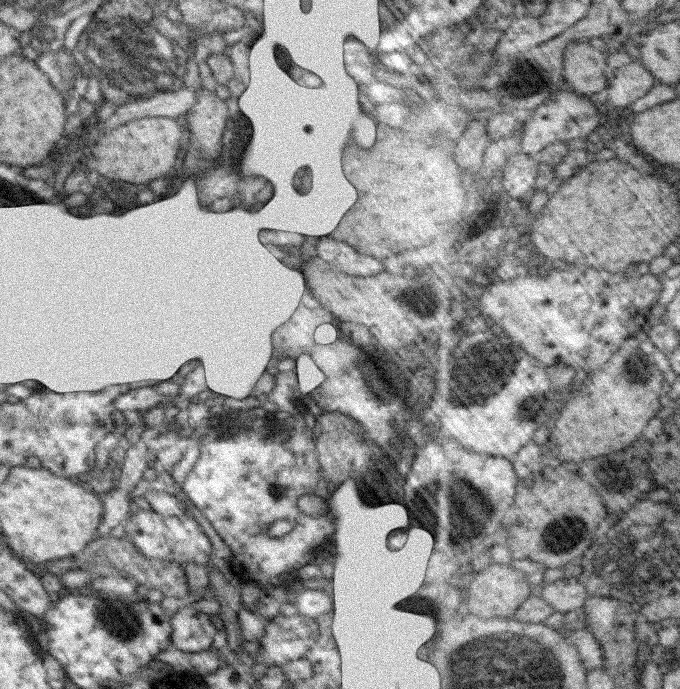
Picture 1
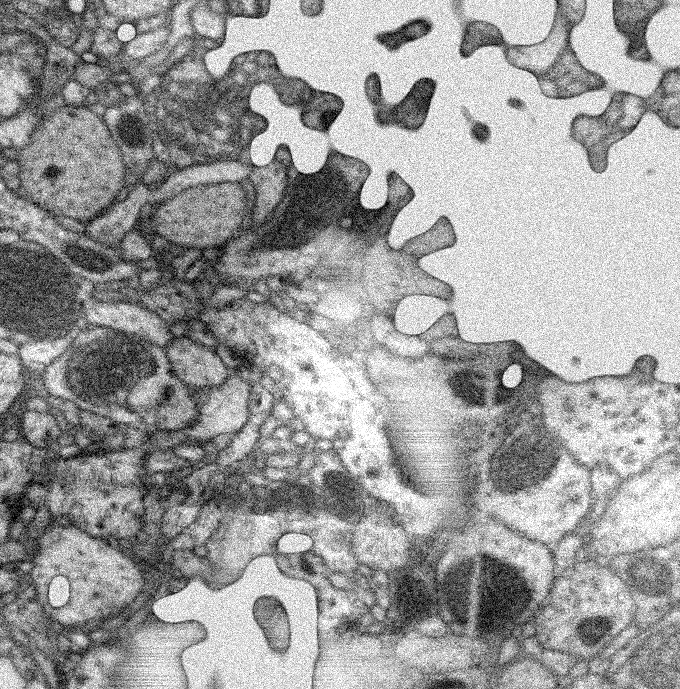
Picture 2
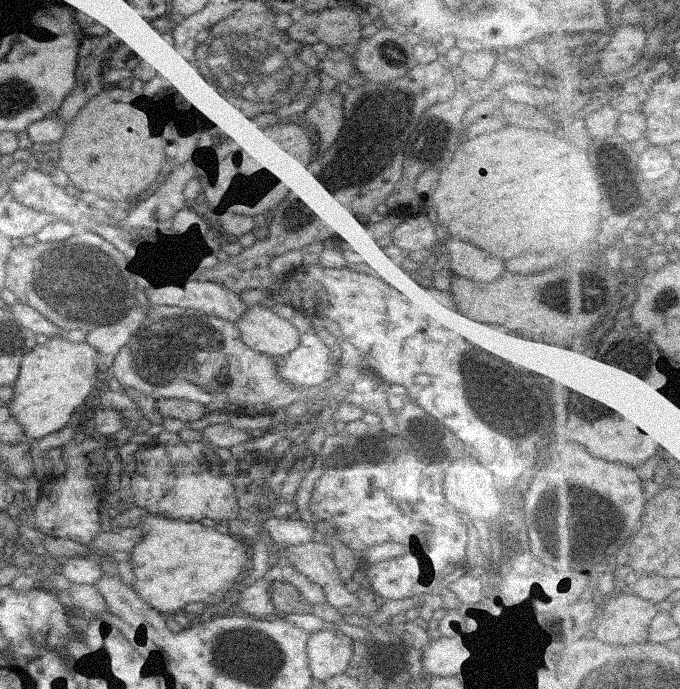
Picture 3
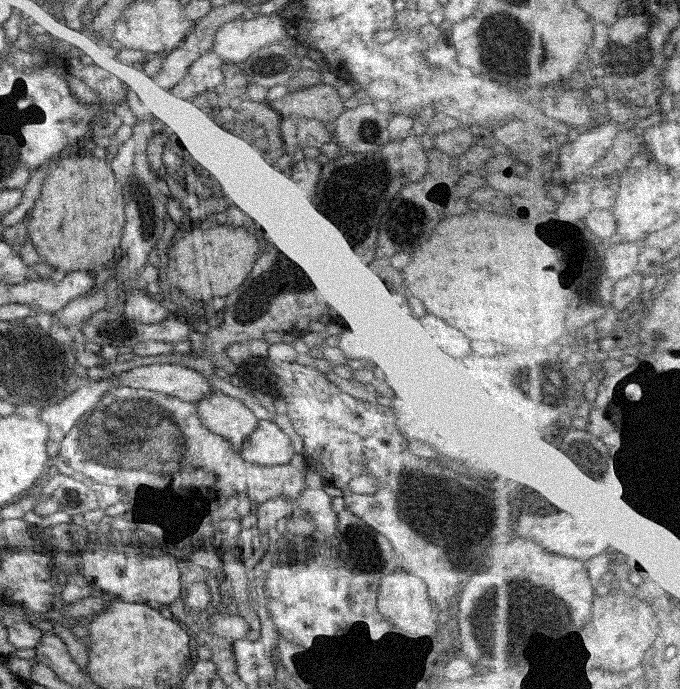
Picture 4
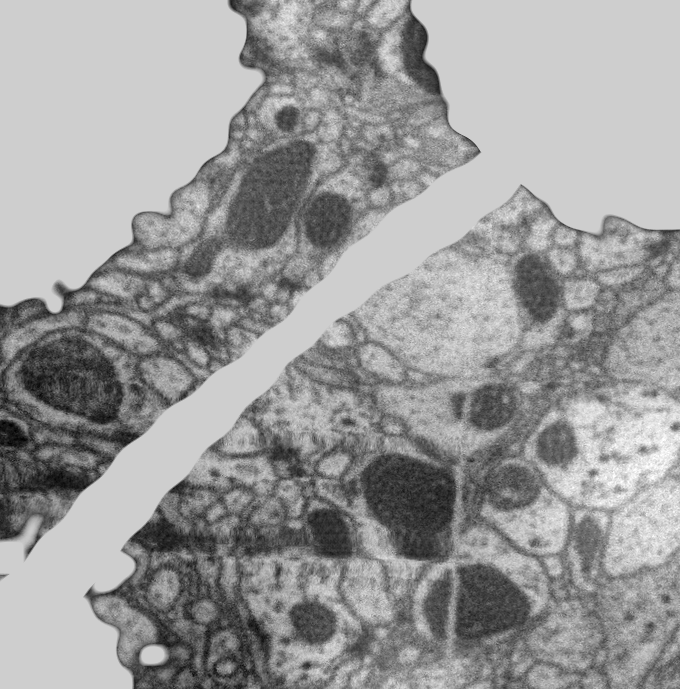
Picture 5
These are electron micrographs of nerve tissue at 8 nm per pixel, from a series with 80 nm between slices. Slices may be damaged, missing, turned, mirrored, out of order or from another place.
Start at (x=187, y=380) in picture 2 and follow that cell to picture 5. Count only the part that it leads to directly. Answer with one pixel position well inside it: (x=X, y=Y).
(x=163, y=373)

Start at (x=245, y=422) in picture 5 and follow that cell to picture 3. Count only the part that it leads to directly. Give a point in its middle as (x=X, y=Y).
(x=307, y=367)

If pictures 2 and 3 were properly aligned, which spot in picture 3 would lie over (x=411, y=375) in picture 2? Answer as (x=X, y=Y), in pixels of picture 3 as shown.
(x=490, y=298)

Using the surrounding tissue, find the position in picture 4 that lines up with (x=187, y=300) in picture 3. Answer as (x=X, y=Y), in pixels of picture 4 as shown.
(x=137, y=383)

